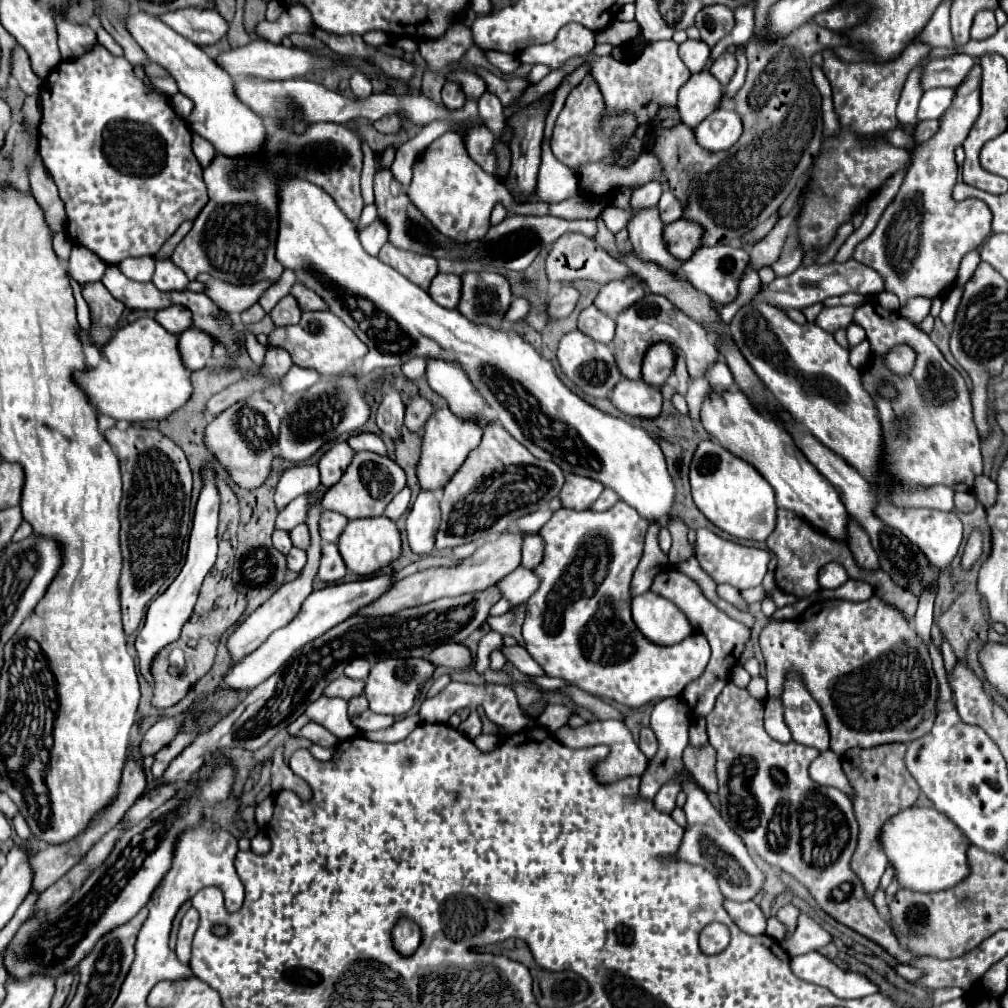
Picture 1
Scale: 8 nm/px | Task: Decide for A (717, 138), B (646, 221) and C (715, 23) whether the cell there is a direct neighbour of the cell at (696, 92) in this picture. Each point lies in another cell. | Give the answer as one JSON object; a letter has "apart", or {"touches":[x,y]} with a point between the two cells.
{"A":{"touches":[703,119]},"B":"apart","C":"apart"}

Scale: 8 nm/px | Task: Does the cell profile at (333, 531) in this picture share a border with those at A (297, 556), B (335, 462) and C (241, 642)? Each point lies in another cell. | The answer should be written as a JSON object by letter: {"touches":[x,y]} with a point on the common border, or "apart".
{"A":"apart","B":"apart","C":{"touches":[318,527]}}

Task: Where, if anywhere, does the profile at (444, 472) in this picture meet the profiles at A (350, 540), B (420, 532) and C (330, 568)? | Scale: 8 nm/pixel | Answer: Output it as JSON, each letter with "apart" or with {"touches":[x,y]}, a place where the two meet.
{"A":"apart","B":{"touches":[429,491]},"C":"apart"}

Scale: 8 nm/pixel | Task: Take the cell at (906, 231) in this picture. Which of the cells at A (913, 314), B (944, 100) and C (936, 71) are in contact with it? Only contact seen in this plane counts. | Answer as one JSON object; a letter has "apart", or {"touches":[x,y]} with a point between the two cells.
{"A":{"touches":[916,297]},"B":{"touches":[948,106]},"C":{"touches":[965,77]}}

